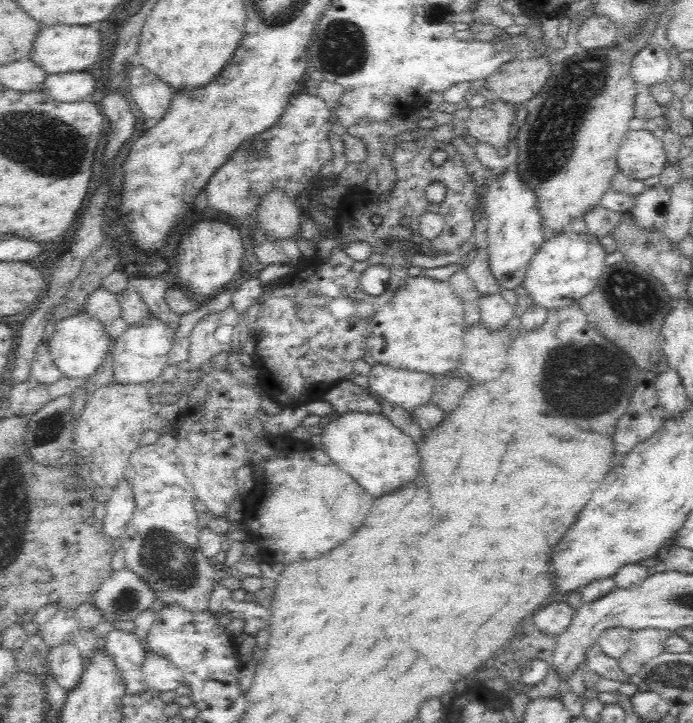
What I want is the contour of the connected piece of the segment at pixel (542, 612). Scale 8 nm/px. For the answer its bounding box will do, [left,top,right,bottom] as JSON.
[530,602,574,637]

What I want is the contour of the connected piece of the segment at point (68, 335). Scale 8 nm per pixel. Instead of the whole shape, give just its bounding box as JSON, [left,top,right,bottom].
[49,310,109,378]

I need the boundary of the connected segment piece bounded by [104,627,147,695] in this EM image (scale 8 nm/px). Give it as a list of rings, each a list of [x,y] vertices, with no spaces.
[[[115,628],[105,639],[105,649],[111,654],[114,663],[122,671],[122,679],[126,683],[126,695],[138,694],[146,689],[141,673],[141,666],[147,651],[135,631]]]

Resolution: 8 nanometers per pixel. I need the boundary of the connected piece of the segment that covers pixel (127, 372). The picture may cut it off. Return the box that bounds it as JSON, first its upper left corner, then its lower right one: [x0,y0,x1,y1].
[113,310,178,385]

